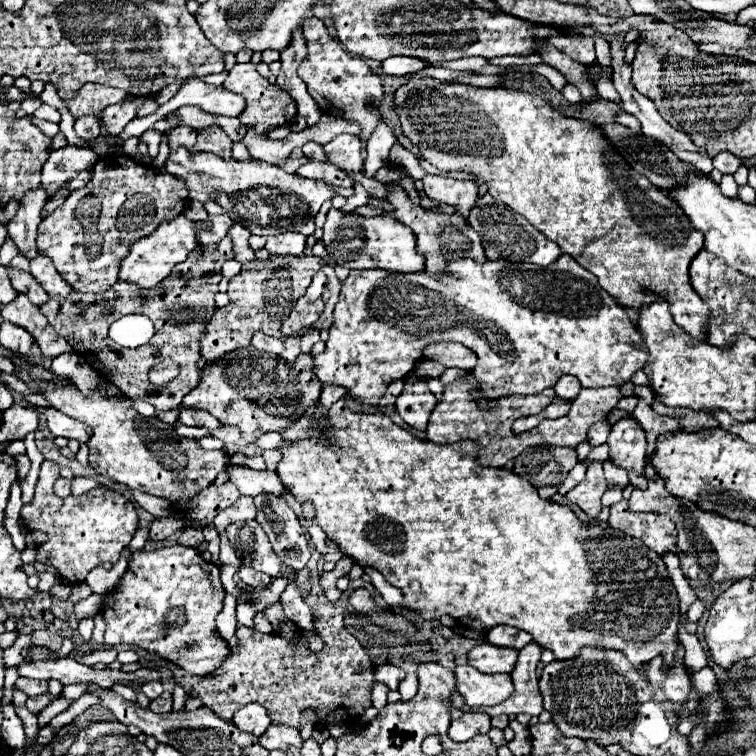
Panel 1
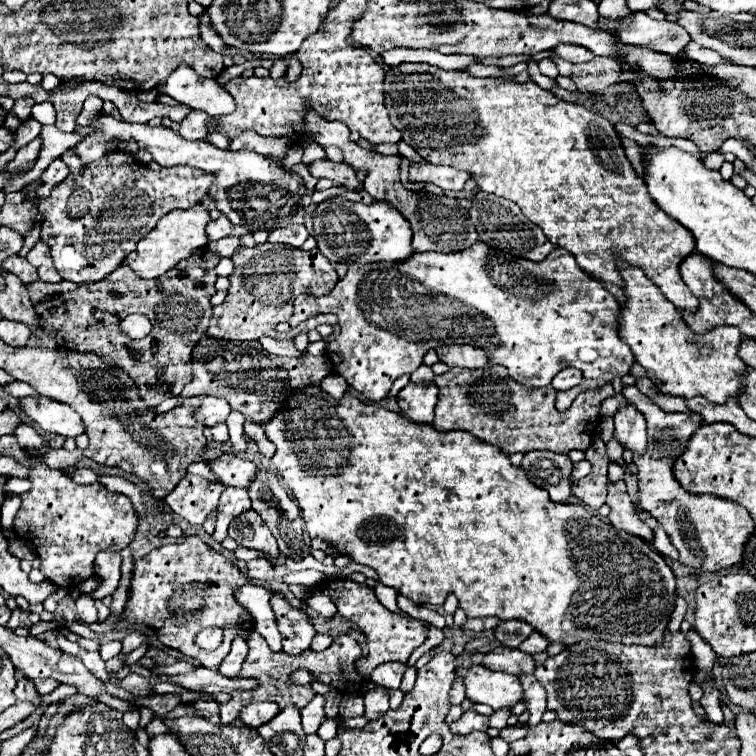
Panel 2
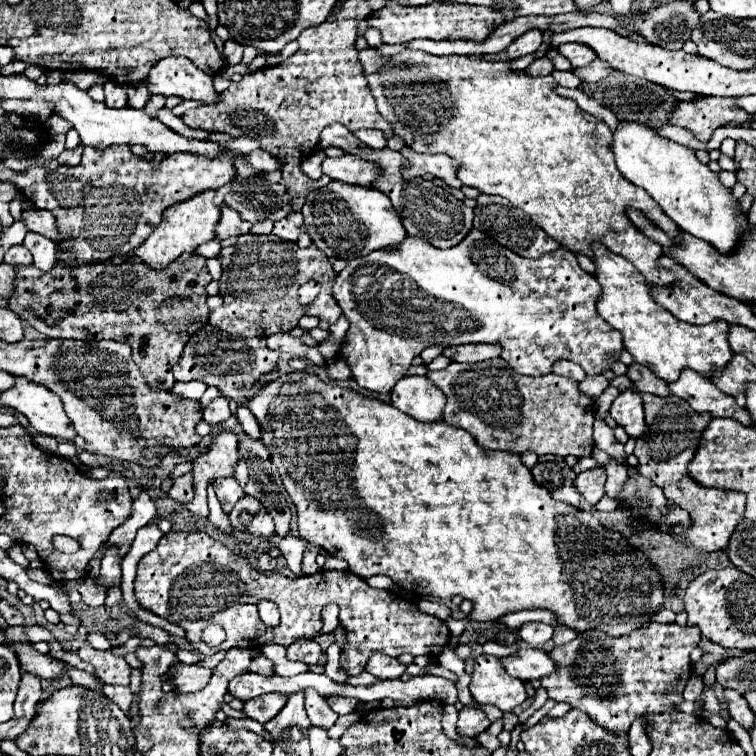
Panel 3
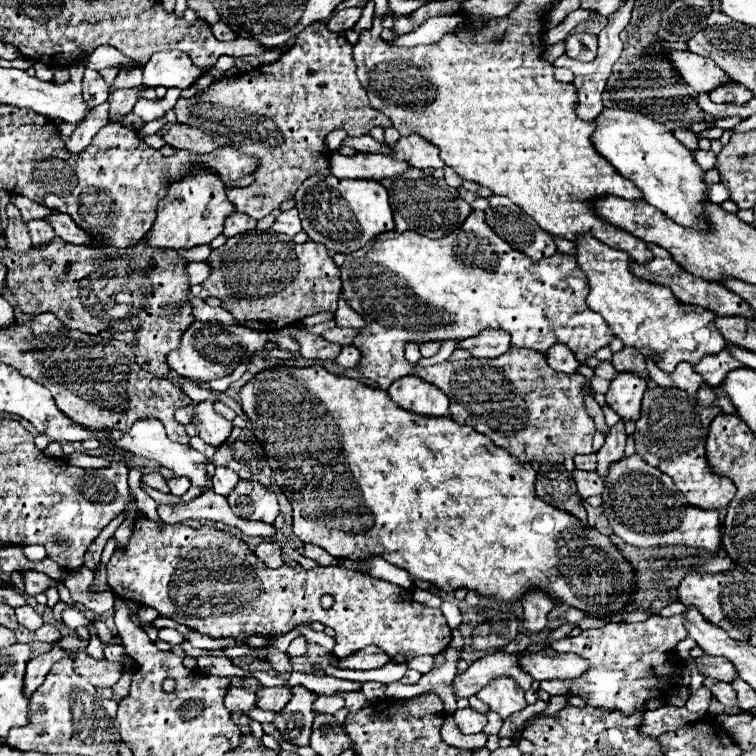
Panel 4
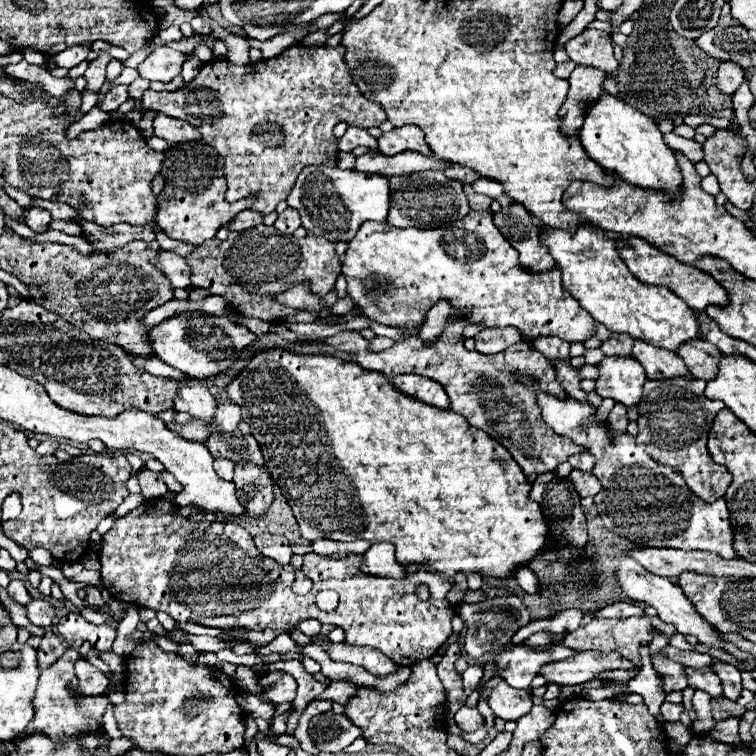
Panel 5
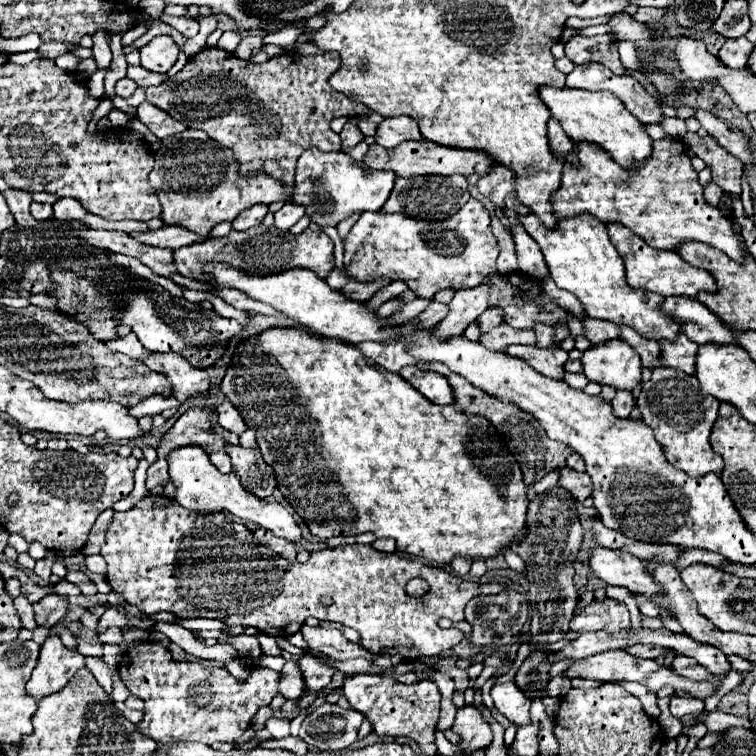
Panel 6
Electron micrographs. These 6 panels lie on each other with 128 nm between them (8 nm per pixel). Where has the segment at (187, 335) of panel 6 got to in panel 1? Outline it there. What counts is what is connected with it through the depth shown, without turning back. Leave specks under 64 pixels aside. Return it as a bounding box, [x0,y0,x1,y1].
[182,346,322,444]

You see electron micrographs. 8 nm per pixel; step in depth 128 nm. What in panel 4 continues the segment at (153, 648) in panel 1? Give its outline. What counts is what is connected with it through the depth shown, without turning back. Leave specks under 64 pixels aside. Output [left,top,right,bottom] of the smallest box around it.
[106,518,452,662]

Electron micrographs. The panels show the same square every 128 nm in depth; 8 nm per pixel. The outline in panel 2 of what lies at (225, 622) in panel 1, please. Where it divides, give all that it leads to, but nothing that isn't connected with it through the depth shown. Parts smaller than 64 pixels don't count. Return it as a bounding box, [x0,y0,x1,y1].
[218,636,248,676]

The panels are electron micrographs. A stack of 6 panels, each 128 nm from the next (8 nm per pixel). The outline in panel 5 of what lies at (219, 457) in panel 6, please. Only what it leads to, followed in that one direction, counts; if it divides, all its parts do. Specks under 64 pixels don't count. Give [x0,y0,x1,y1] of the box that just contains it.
[214,458,234,480]

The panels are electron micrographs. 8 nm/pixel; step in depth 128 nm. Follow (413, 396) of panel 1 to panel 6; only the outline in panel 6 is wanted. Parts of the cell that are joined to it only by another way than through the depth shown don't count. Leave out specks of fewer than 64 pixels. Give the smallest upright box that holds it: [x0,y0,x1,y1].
[400,366,454,406]

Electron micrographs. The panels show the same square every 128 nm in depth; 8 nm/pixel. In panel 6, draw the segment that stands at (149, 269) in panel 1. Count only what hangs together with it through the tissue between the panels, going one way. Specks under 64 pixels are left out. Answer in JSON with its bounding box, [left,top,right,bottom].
[150,130,292,238]

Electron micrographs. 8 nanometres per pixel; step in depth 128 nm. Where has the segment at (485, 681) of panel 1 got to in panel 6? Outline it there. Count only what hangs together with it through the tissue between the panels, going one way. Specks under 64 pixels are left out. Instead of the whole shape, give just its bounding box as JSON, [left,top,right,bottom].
[492,682,530,724]

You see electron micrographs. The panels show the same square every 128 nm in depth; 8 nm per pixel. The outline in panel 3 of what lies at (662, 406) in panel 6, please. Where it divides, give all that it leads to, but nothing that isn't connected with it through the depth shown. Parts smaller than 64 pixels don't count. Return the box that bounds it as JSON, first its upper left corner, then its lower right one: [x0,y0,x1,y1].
[634,394,746,554]

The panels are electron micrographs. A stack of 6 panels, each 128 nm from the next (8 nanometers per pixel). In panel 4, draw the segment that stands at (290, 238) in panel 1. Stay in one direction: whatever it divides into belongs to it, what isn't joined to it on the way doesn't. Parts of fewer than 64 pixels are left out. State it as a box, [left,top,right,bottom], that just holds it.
[272,208,302,238]

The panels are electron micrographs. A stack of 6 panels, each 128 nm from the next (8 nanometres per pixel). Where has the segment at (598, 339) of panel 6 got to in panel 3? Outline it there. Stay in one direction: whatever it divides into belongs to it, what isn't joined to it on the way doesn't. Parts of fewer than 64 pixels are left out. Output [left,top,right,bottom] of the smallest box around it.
[628,364,672,396]

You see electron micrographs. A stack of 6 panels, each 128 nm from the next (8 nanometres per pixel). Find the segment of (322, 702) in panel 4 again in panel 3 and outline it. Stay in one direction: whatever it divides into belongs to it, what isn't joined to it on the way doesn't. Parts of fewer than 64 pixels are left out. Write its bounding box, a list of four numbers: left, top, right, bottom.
[328,696,360,714]

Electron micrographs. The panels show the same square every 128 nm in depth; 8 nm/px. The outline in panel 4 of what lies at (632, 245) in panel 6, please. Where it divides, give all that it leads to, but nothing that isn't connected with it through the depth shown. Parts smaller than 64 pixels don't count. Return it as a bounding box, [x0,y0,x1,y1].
[632,244,752,318]

